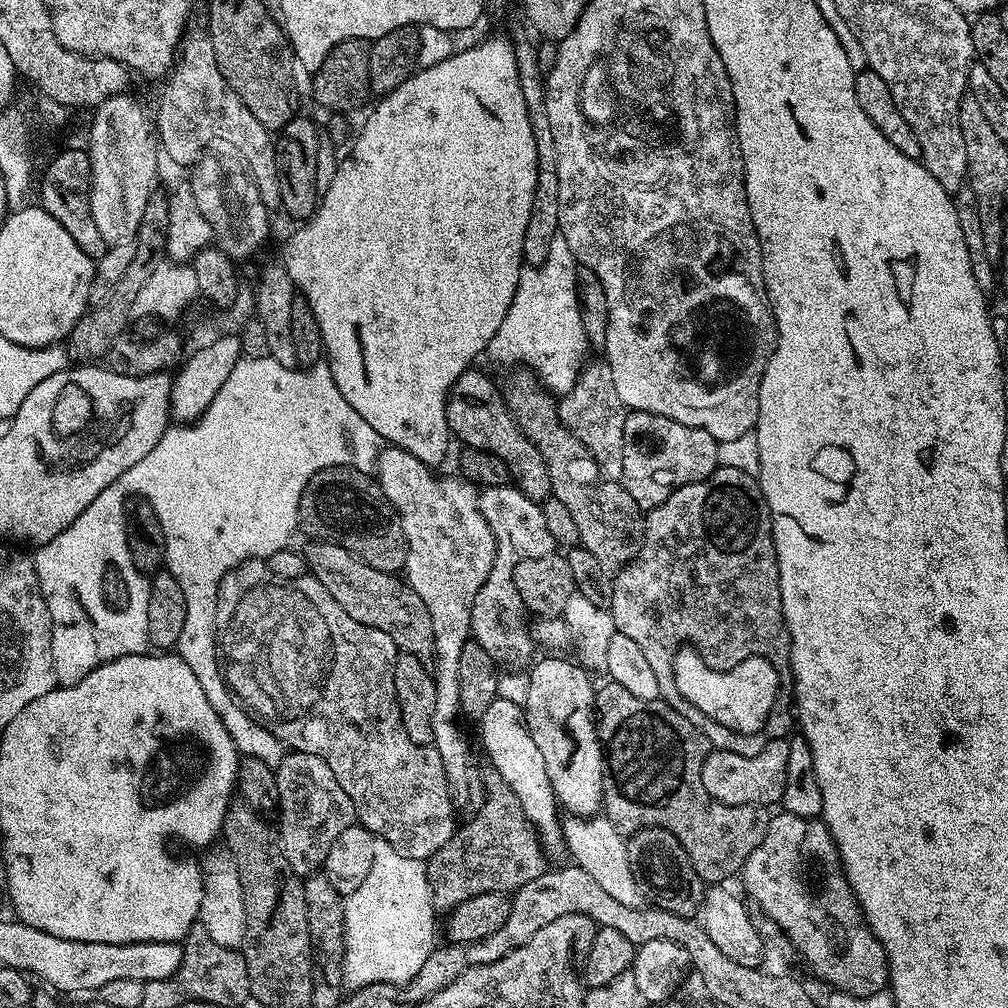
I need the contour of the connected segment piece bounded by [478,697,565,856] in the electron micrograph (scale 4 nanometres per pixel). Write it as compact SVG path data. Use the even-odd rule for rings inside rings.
M496 697L486 708L484 715L478 718L480 738L484 750L492 762L491 767L502 775L502 780L510 786L522 805L522 810L530 818L539 834L540 845L547 855L558 854L565 849L564 829L560 814L559 801L550 784L546 764L534 738L530 737L528 725L524 722L521 705Z

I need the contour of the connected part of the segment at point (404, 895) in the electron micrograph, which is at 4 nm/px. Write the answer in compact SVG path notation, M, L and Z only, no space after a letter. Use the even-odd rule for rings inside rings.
M377 838L374 842L374 862L362 886L354 894L343 897L344 902L344 982L355 990L371 984L405 984L414 978L416 969L438 946L436 919L438 913L432 904L432 891L427 867L414 858L405 858L390 846L390 842Z

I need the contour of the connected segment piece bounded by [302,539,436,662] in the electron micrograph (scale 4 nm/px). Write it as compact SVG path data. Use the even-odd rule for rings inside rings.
M317 539L308 549L303 549L302 555L310 575L322 582L326 590L330 590L330 598L334 598L334 602L338 602L338 606L342 606L342 610L354 618L354 622L362 622L366 626L374 626L374 630L382 630L382 634L390 634L400 652L409 652L414 654L414 658L425 662L435 657L430 610L426 610L426 602L414 594L407 582L393 573L374 570L350 549L333 544L330 540Z

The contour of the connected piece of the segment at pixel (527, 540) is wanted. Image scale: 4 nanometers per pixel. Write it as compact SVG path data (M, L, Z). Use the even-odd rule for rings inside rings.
M515 486L483 489L480 492L480 509L496 539L496 557L486 582L482 582L482 590L478 590L472 603L471 639L480 644L482 650L486 650L486 654L490 654L490 658L496 660L497 665L507 666L512 670L520 670L533 663L534 636L529 625L528 628L524 625L526 609L518 590L514 586L514 566L518 566L518 562L522 562L526 558L551 556L557 551L558 545L551 537L549 527L546 526L546 518L543 516L541 505L535 500L526 498L526 494L522 494L519 488Z

